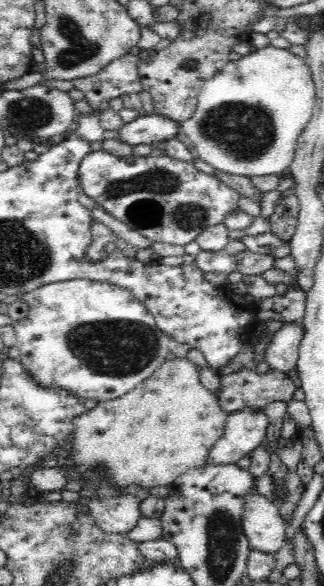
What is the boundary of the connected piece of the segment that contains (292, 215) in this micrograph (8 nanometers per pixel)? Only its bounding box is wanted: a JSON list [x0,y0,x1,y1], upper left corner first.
[269,195,300,242]

